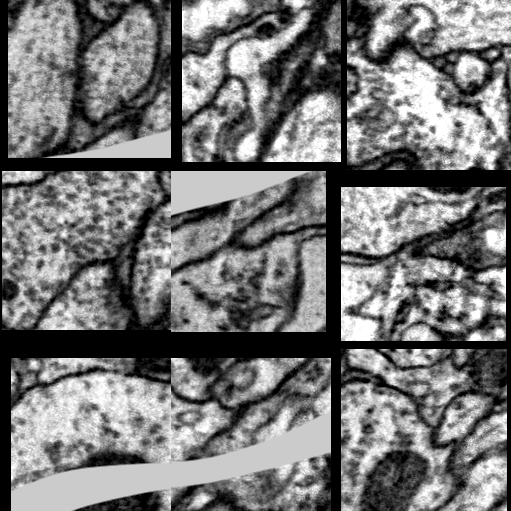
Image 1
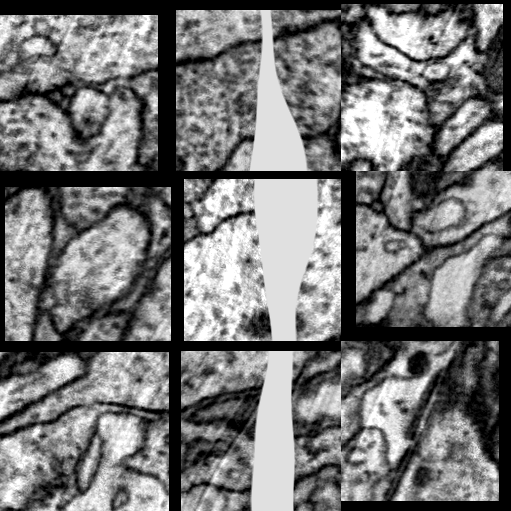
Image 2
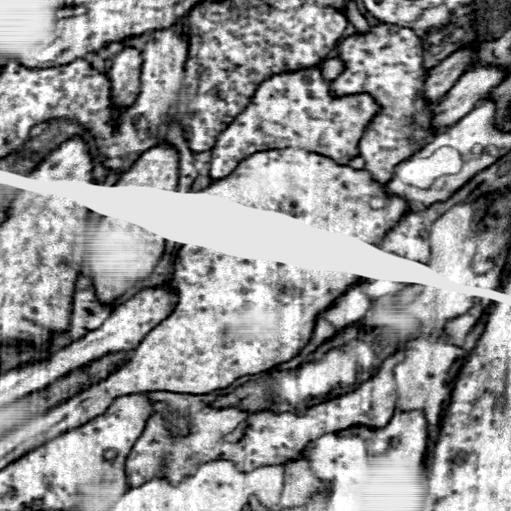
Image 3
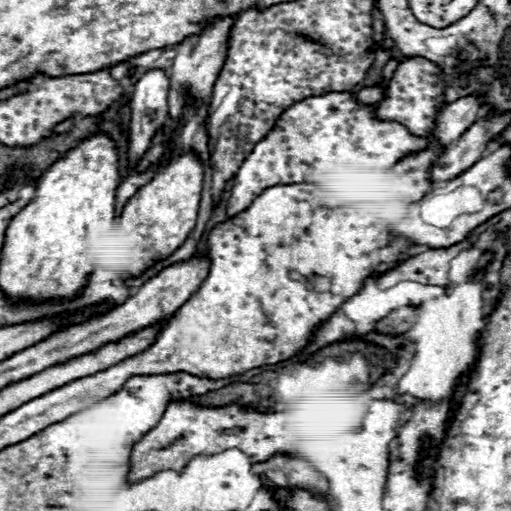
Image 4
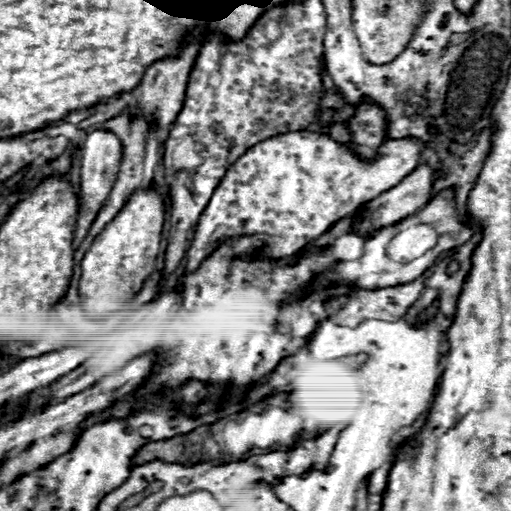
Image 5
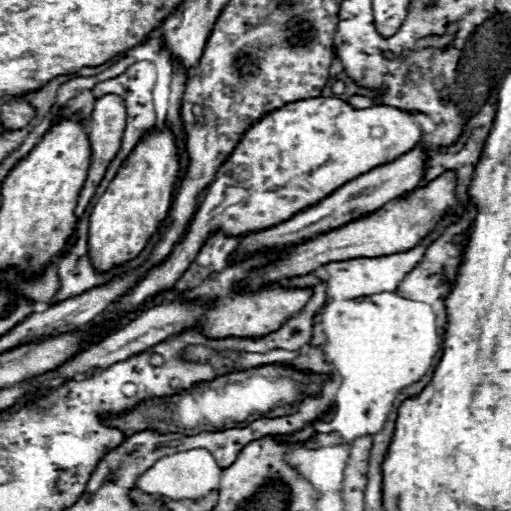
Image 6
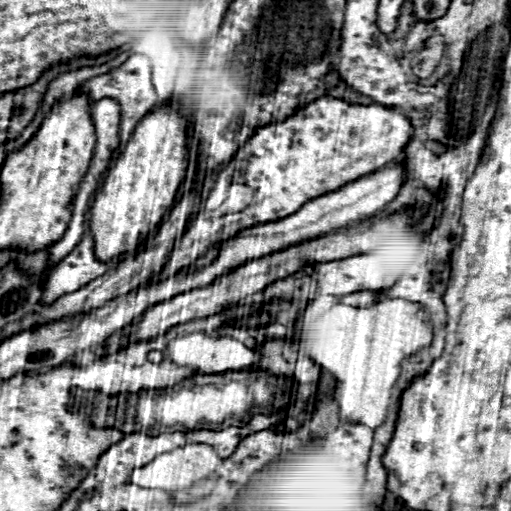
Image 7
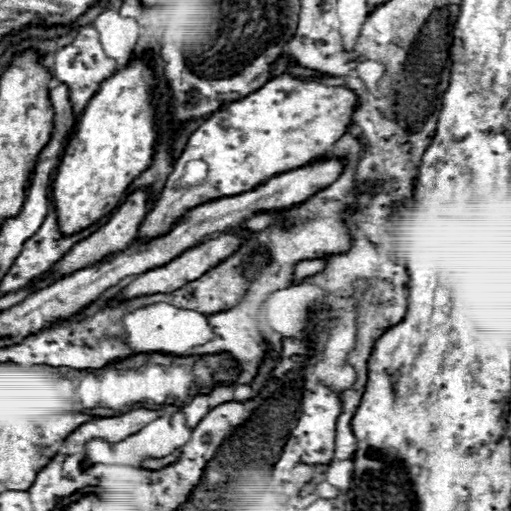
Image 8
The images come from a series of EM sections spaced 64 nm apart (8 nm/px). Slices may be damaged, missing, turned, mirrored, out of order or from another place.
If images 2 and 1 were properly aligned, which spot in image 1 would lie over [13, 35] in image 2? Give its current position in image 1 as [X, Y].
[390, 5]

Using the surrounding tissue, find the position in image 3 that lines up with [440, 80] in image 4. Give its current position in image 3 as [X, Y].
[410, 49]

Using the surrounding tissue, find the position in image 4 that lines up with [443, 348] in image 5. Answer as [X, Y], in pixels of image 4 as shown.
[478, 314]

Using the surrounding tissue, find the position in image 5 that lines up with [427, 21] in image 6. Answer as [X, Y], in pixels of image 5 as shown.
[413, 51]

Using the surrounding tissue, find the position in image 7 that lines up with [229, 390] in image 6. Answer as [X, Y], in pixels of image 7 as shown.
[228, 387]

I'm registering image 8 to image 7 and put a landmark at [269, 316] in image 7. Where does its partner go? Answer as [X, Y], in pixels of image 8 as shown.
[231, 291]

